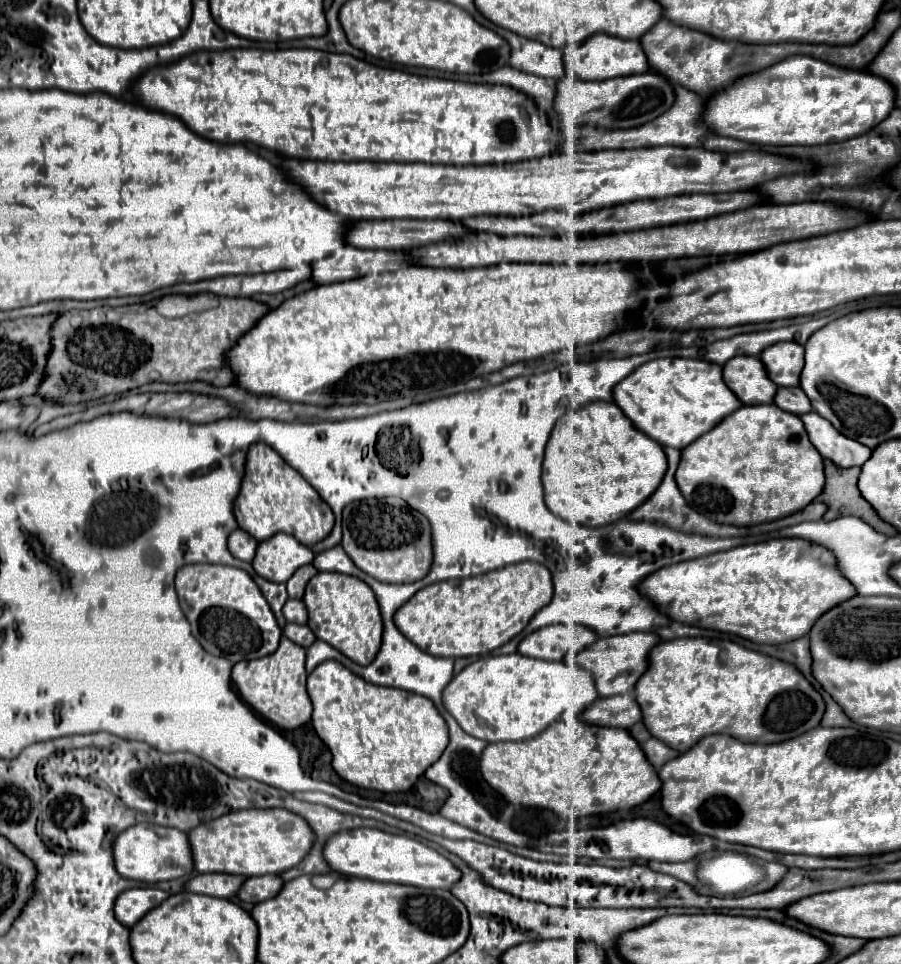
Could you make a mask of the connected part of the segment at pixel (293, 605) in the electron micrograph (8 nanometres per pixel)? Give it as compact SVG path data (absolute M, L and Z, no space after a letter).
M289 600L289 602L283 606L283 614L285 614L287 622L307 624L307 608L305 608L303 600Z

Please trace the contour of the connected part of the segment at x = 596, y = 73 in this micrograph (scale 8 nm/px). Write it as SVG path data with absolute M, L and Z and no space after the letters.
M595 34L585 44L581 44L575 50L565 50L565 66L569 72L573 72L581 80L607 80L617 76L629 76L629 74L641 74L649 70L649 62L645 60L645 52L641 52L639 40L621 40L615 36Z

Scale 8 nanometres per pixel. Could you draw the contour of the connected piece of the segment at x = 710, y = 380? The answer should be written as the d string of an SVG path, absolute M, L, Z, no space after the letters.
M659 358L643 364L613 390L615 404L625 416L663 446L685 448L701 434L715 428L741 402L725 386L719 364L691 358Z

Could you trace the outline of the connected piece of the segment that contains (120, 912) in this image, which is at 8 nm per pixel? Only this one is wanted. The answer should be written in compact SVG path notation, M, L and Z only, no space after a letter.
M131 888L125 890L115 902L115 916L125 926L135 926L149 910L167 900L169 894L159 888Z

